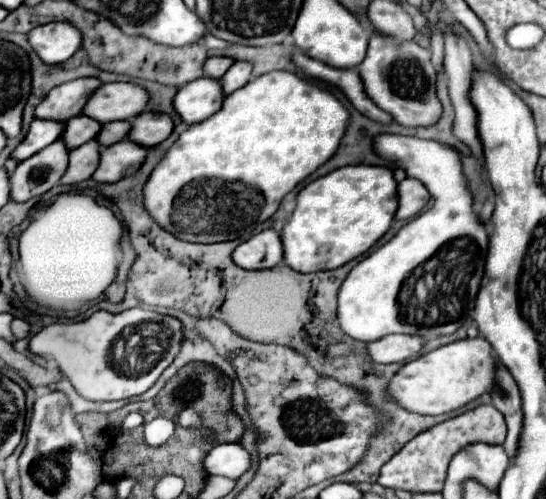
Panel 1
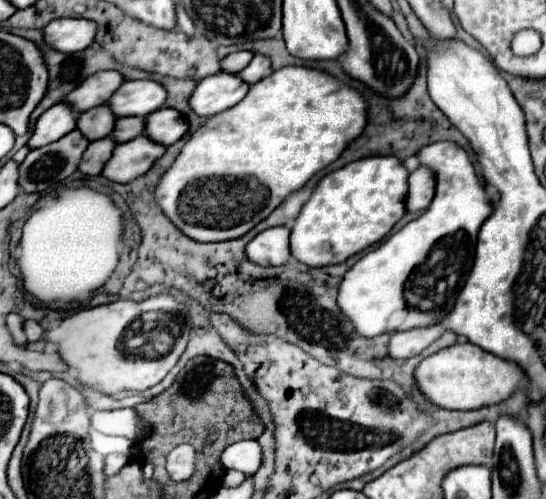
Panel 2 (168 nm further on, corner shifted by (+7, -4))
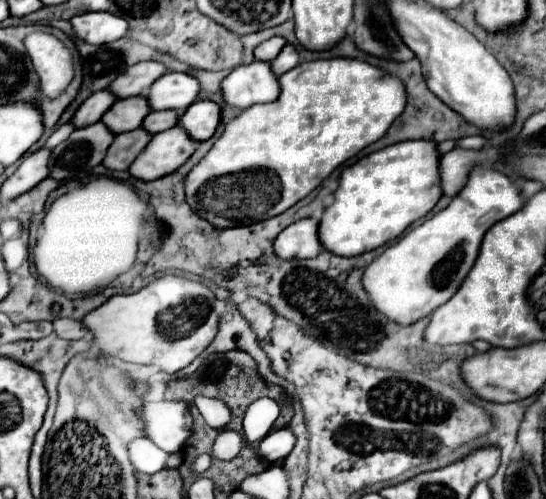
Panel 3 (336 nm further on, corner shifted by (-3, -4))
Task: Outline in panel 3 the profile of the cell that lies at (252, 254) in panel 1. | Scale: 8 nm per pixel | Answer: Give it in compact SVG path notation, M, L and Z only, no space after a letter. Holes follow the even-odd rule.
M301 219L285 227L273 241L275 255L281 259L307 259L321 251L317 241L317 221Z

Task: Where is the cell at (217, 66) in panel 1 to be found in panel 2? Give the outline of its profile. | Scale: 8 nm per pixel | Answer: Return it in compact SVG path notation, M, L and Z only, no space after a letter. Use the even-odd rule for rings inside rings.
M251 51L231 53L231 55L227 55L227 57L221 61L221 65L223 65L225 71L229 71L229 73L239 73L241 69L245 69L245 65L249 65L249 61L253 59L253 55L255 55L255 53L251 53Z

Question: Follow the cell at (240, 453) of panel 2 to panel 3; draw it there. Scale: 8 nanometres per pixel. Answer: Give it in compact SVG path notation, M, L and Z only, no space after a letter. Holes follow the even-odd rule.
M285 427L285 429L277 429L267 433L259 445L257 445L257 457L265 463L279 463L281 459L285 459L291 449L295 445L295 437L293 433Z

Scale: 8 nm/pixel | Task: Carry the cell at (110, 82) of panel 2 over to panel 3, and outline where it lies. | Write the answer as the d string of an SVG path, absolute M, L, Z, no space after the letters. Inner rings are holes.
M143 61L137 63L133 67L127 67L123 73L119 73L111 83L109 83L109 91L121 99L121 97L135 97L135 95L143 95L149 85L161 77L165 73L163 65L159 65L157 61Z

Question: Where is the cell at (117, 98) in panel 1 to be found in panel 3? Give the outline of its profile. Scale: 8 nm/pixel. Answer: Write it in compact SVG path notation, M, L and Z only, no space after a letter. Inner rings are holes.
M165 73L147 91L151 111L185 111L197 97L199 83L185 73Z

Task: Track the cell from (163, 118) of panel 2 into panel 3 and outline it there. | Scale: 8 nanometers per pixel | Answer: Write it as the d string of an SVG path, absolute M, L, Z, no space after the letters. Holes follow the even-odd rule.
M195 101L179 117L179 125L187 129L187 135L193 141L205 141L219 125L219 105L211 101Z

